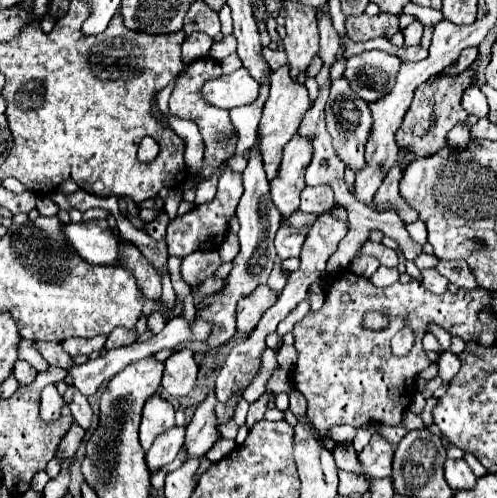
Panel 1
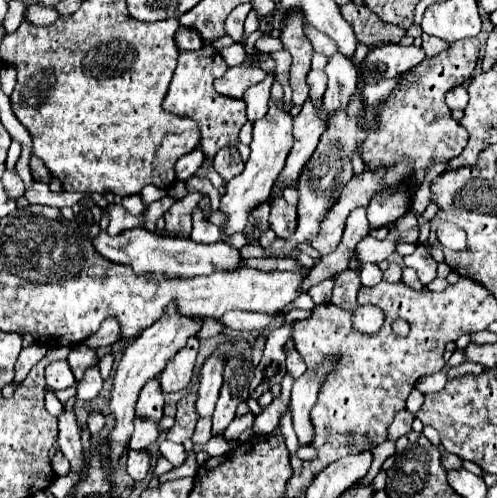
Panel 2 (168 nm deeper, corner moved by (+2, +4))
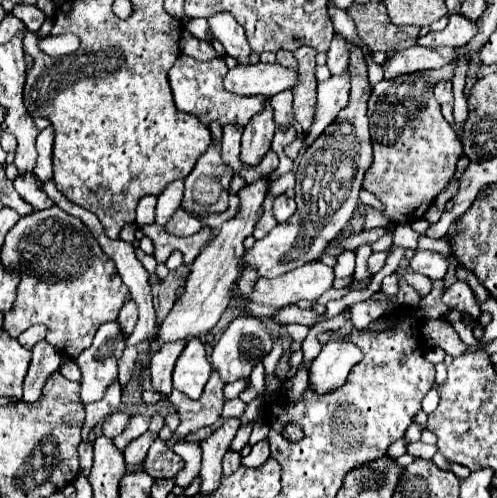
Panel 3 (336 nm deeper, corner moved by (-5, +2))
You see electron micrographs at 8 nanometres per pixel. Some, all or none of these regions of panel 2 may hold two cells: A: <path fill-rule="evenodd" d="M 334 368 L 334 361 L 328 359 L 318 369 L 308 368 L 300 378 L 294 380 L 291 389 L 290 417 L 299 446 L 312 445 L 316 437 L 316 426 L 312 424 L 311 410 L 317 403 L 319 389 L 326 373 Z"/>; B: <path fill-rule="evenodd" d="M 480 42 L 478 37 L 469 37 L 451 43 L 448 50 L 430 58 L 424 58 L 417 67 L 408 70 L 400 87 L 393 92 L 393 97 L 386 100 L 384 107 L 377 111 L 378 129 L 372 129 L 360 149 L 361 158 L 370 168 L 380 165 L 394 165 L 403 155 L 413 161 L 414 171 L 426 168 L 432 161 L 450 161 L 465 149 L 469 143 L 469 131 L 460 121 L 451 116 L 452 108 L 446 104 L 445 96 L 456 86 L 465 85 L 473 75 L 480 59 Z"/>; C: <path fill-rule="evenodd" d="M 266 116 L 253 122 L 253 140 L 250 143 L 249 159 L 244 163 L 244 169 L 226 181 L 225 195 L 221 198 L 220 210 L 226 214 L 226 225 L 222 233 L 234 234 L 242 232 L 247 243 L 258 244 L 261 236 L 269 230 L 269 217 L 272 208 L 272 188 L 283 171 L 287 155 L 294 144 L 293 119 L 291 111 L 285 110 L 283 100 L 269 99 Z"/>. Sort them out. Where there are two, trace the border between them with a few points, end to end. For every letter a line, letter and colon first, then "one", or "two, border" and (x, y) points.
A: one
B: one
C: two, border (267, 201), (258, 203), (248, 212), (242, 231)

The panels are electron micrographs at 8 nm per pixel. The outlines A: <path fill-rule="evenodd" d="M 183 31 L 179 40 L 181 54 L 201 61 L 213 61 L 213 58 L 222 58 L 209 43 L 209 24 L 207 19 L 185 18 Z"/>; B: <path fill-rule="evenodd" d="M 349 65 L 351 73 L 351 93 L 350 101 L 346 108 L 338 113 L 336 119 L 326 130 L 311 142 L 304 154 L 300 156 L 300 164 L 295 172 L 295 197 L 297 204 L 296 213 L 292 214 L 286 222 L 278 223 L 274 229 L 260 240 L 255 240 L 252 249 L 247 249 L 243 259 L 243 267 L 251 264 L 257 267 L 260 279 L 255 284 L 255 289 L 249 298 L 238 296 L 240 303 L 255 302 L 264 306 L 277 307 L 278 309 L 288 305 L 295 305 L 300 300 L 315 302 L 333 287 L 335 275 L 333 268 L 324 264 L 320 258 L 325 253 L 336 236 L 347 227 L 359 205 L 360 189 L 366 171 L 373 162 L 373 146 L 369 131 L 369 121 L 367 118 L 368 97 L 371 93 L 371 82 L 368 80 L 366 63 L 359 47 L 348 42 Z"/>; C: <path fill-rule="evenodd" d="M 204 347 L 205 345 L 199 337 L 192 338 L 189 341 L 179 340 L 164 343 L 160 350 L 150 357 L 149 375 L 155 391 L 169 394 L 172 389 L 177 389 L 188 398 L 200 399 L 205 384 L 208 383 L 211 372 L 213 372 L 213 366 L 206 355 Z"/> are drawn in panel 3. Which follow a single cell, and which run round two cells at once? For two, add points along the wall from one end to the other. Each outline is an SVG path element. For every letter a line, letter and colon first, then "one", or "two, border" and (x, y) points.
A: two, border (184, 30), (196, 36), (208, 42)
B: two, border (319, 259), (310, 260), (276, 277), (261, 277)
C: two, border (187, 341), (177, 357), (172, 370), (173, 388)

